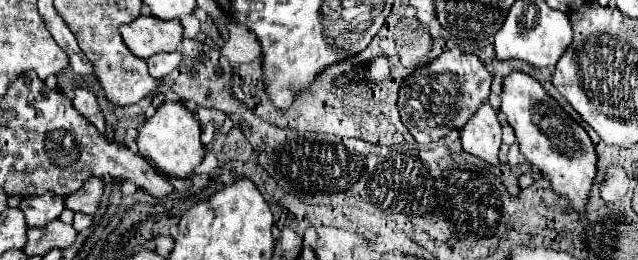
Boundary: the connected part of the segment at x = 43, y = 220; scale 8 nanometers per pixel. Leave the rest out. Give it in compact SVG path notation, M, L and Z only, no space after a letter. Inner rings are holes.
M51 192L41 194L41 196L29 196L21 200L19 210L25 214L25 222L29 228L41 228L47 226L51 220L59 218L63 212L63 198L53 196Z

